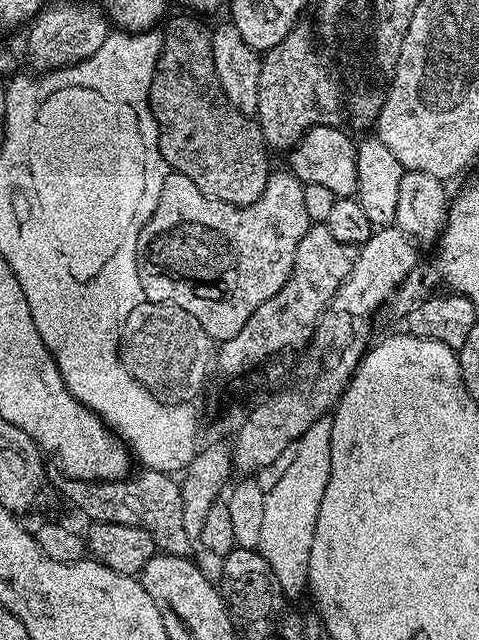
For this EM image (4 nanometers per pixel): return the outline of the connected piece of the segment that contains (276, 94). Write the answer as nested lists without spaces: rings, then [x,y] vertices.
[[[306,23],[291,30],[277,47],[266,50],[261,57],[261,83],[257,87],[257,120],[268,150],[290,151],[302,141],[323,117],[323,97],[335,101],[339,85],[329,66],[319,54],[316,34]]]

